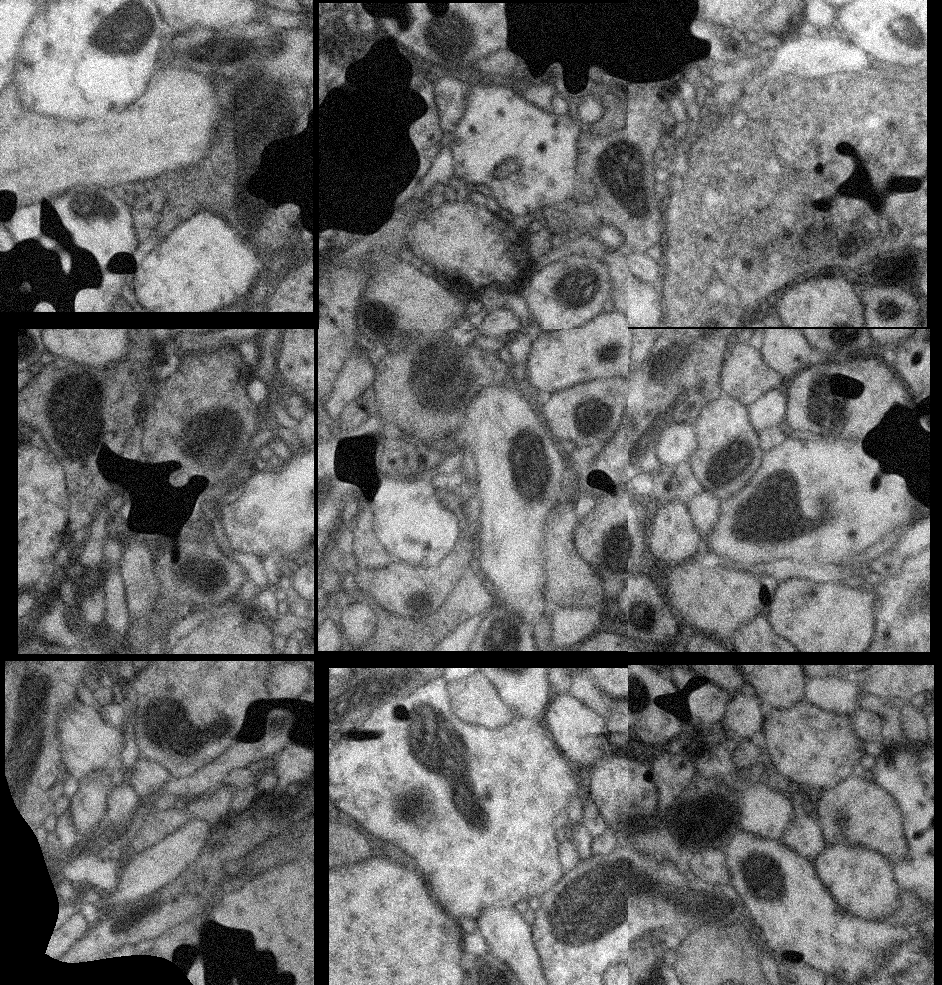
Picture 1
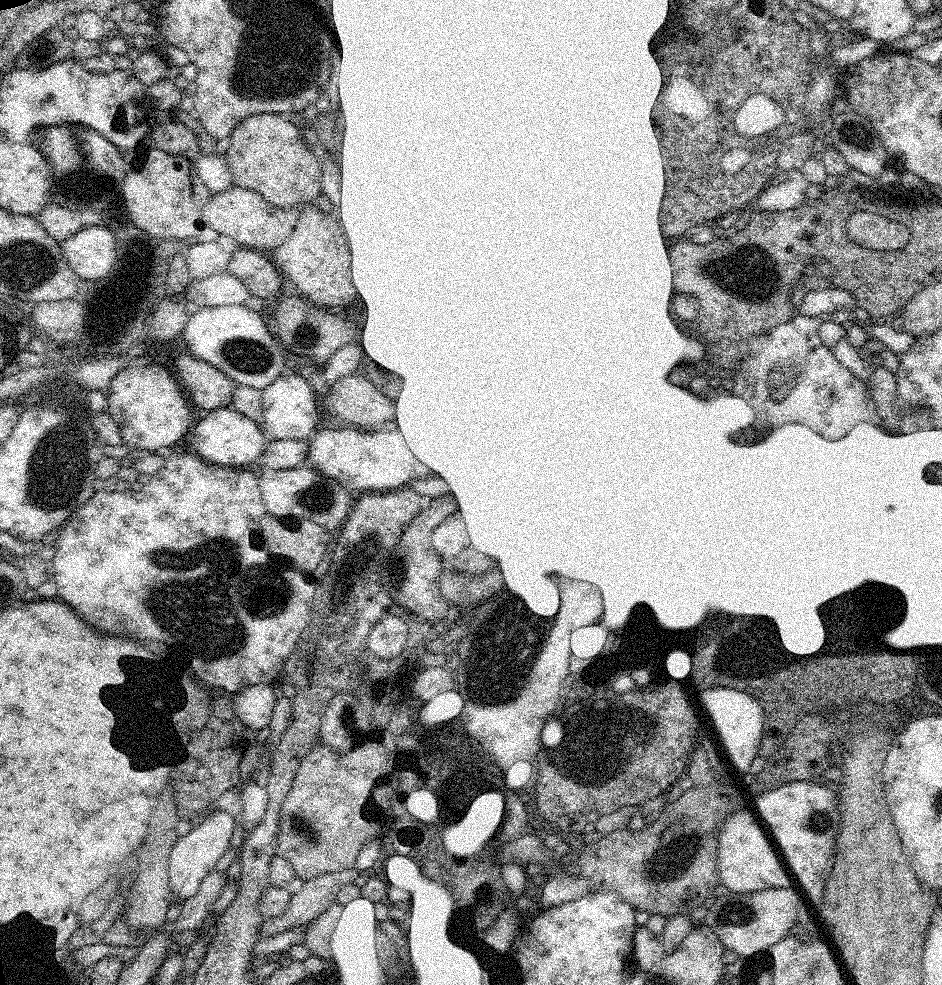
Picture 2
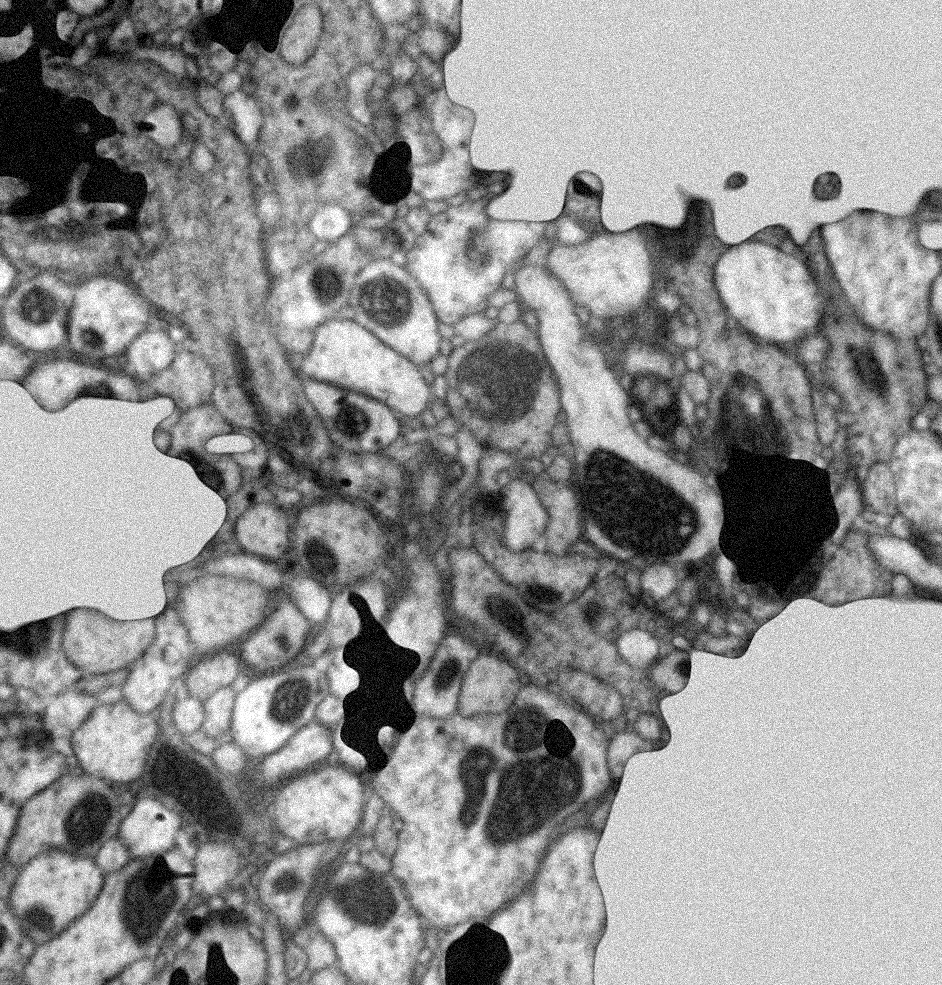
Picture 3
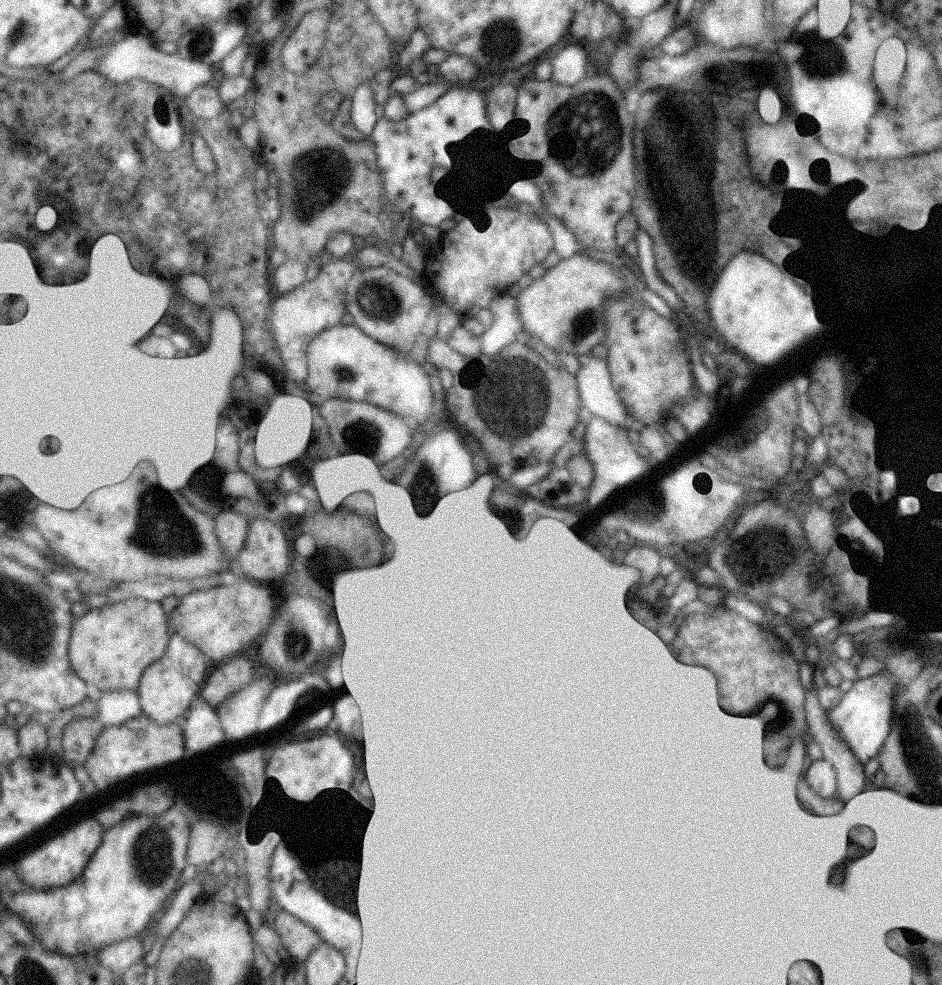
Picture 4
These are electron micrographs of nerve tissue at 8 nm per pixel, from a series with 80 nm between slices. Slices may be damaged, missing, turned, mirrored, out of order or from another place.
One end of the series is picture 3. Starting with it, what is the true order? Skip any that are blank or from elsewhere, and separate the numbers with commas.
3, 2, 4, 1

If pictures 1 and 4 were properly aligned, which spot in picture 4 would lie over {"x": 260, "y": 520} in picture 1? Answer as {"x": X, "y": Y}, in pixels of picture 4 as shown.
{"x": 684, "y": 500}

